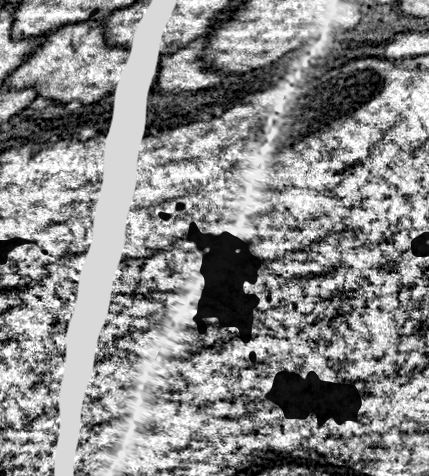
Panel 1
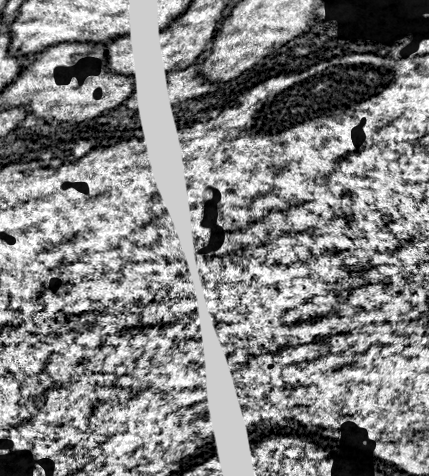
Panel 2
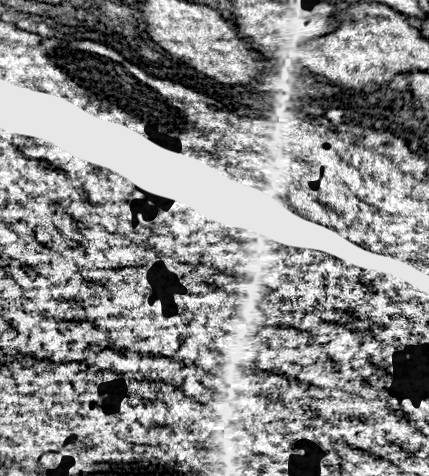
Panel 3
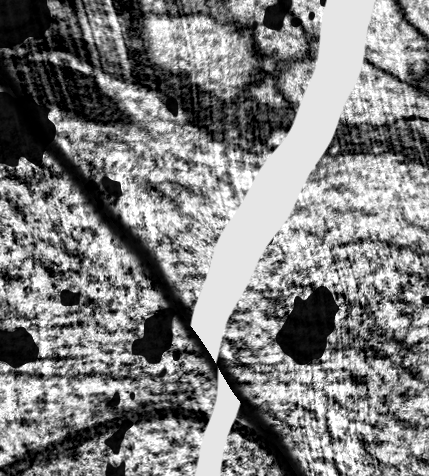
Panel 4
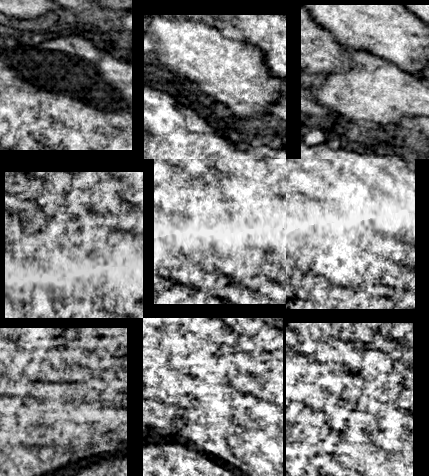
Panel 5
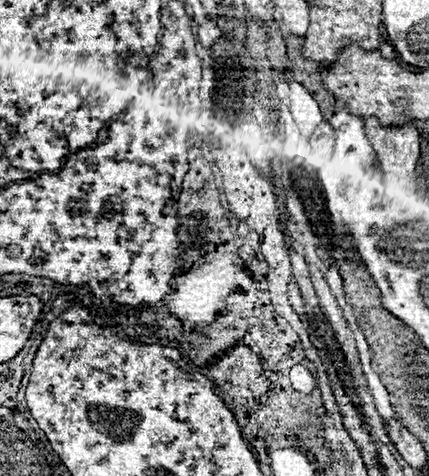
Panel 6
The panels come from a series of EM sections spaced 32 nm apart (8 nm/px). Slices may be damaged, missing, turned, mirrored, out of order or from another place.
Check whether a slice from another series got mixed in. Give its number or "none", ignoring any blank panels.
6

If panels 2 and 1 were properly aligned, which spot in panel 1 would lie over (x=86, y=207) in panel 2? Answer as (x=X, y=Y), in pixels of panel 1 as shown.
(x=91, y=190)

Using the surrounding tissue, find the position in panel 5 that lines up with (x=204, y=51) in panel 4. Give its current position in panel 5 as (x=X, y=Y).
(x=209, y=60)

